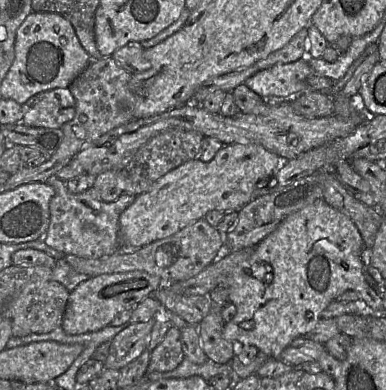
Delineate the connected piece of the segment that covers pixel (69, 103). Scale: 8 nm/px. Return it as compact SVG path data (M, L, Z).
M69 88L51 89L29 98L22 111L27 126L61 128L75 116L75 99Z

